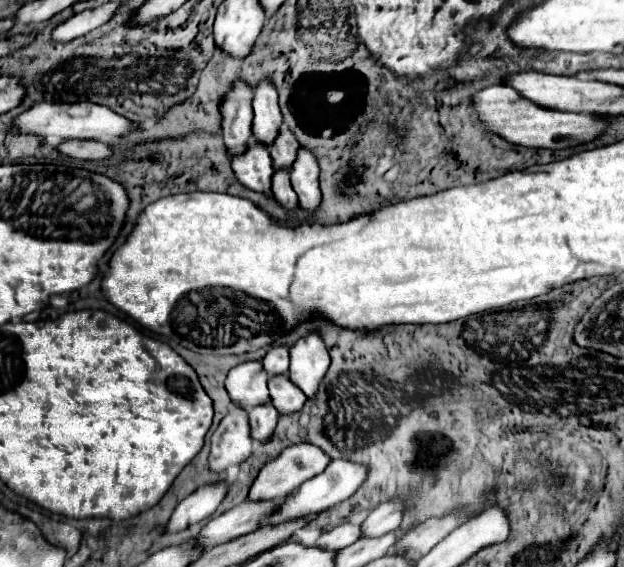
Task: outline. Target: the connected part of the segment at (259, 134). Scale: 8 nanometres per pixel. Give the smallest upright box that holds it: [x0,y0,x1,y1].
[253,82,281,146]

